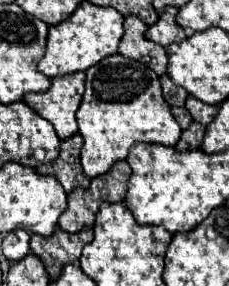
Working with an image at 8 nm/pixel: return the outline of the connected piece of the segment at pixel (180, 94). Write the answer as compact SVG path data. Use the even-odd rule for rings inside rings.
M162 75L160 81L162 81L162 95L164 95L164 99L166 99L170 105L184 105L184 101L186 101L186 97L188 97L188 93L184 91L184 87L174 85L168 75Z

